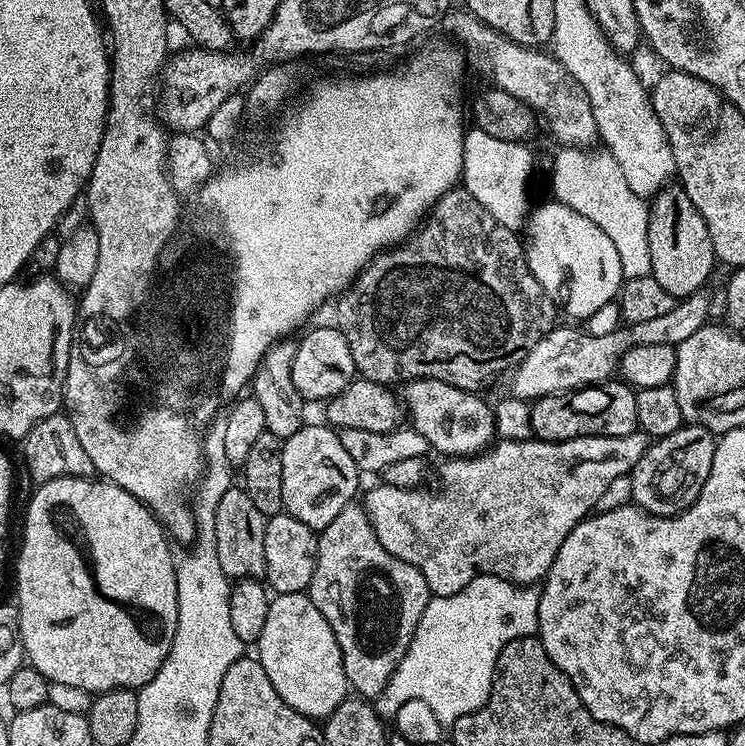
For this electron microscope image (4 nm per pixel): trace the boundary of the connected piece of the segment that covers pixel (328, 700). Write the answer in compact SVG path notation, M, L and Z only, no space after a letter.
M282 592L271 597L266 626L262 626L262 634L258 641L258 659L260 665L270 674L270 682L274 682L274 690L287 704L294 706L304 716L326 718L349 695L350 685L346 678L342 650L334 638L334 630L330 622L314 606L312 597L304 592Z

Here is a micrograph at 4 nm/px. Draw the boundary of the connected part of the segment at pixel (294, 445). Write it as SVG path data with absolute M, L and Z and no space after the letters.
M305 423L282 444L282 498L284 511L306 522L313 530L330 526L346 505L357 499L356 487L362 473L356 467L354 458L346 454L339 435L327 423Z

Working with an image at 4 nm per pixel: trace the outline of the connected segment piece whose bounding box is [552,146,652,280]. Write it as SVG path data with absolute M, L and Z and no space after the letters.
M564 146L559 151L556 161L552 164L552 192L556 195L553 197L559 203L578 210L578 214L590 218L590 222L594 222L594 226L598 226L598 230L602 230L602 234L606 234L606 238L614 242L614 250L618 250L618 262L622 262L622 270L627 279L633 280L652 275L650 242L648 241L649 201L645 197L634 194L634 190L630 190L626 177L622 175L622 166L618 166L618 162L614 162L612 155L606 150L592 152L596 150Z

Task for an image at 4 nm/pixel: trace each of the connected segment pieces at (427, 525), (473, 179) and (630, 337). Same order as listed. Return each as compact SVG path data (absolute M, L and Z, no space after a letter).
M639 430L625 436L583 436L573 440L527 439L504 440L501 444L499 442L493 443L487 450L477 452L474 456L445 459L443 461L445 464L440 468L440 488L434 489L433 492L423 492L424 488L420 486L399 488L380 482L376 484L377 488L372 488L365 494L364 500L362 496L364 513L374 526L374 534L378 534L378 542L382 542L382 546L386 546L386 550L390 550L390 554L402 558L402 562L410 562L410 566L418 569L422 578L426 578L428 590L432 596L458 594L458 590L462 590L477 576L500 576L504 580L511 580L512 583L521 586L532 586L543 581L544 577L548 575L562 542L566 542L566 534L570 534L570 530L574 530L574 526L578 526L578 522L599 505L602 494L606 494L606 486L610 486L610 482L614 482L614 478L622 478L631 473L638 458L642 458L642 454L648 449L650 443L649 437Z
M469 127L464 134L463 187L502 226L513 230L525 227L530 215L528 179L532 176L532 152L529 145L515 140L490 138L481 128Z
M701 290L690 294L676 303L670 310L670 314L661 314L659 318L650 318L650 322L638 322L637 324L621 326L617 328L614 334L591 336L590 333L581 330L579 327L576 327L577 329L563 328L563 326L553 328L548 335L536 343L534 350L530 350L530 354L526 354L526 358L521 364L511 369L511 395L517 400L531 402L539 400L541 396L555 396L557 392L571 392L577 388L603 385L611 377L608 375L612 371L613 373L617 371L620 360L629 348L653 345L666 346L667 344L675 346L684 342L686 338L689 338L690 334L694 334L699 328L707 325L710 320L710 302L713 297L706 293L707 291Z

